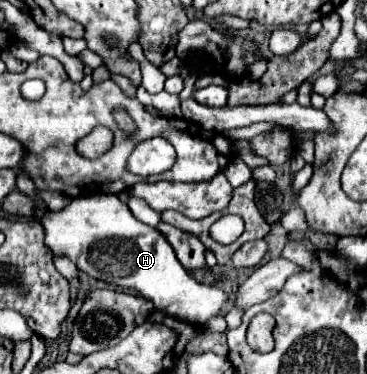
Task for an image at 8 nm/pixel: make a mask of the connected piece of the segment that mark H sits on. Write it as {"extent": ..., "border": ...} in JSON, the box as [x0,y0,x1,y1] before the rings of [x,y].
{"extent":[42,192,232,324],"border":[[[98,192],[92,196],[78,196],[60,212],[48,210],[42,216],[42,226],[46,230],[46,244],[54,254],[66,254],[78,270],[96,280],[134,288],[140,296],[154,302],[154,310],[184,322],[206,324],[210,318],[224,314],[232,302],[224,290],[190,278],[164,234],[136,220],[116,194]]]}

